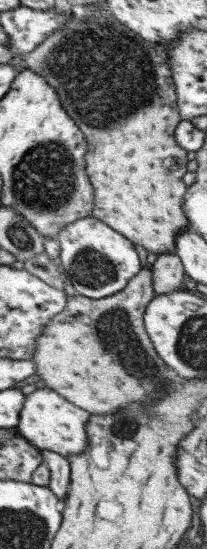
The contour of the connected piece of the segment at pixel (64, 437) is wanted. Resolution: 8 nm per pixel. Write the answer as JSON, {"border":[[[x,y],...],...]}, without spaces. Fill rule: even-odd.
{"border":[[[44,387],[25,396],[20,409],[19,423],[16,430],[40,450],[51,450],[59,455],[79,455],[88,444],[85,426],[90,414],[79,406],[72,404],[58,392]]]}

